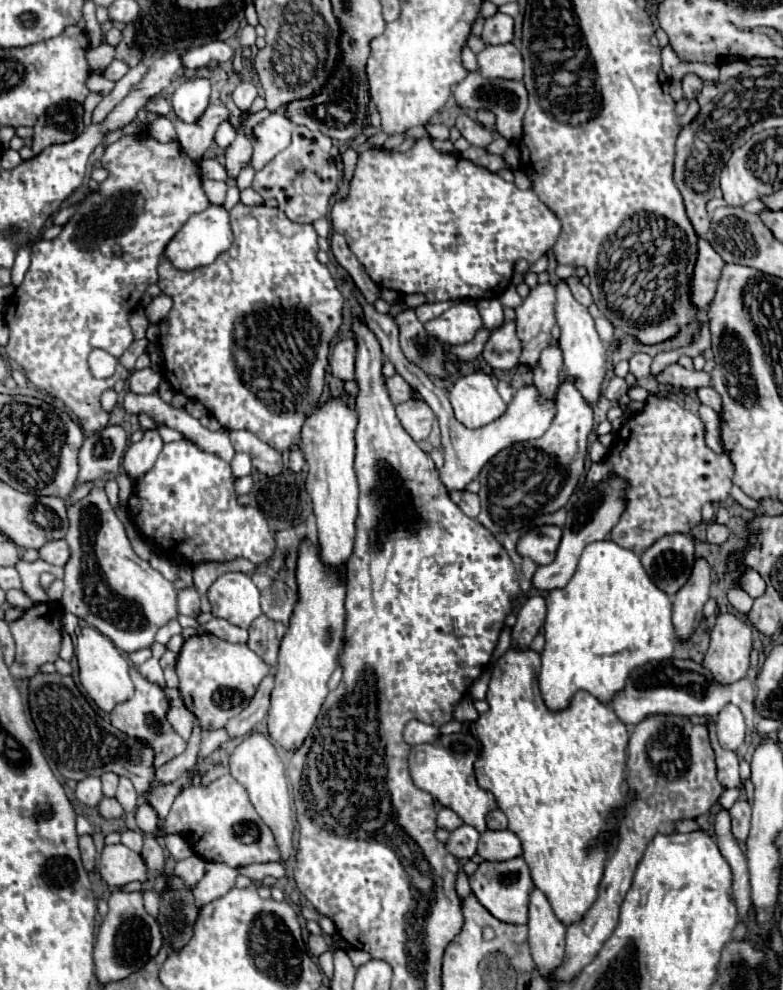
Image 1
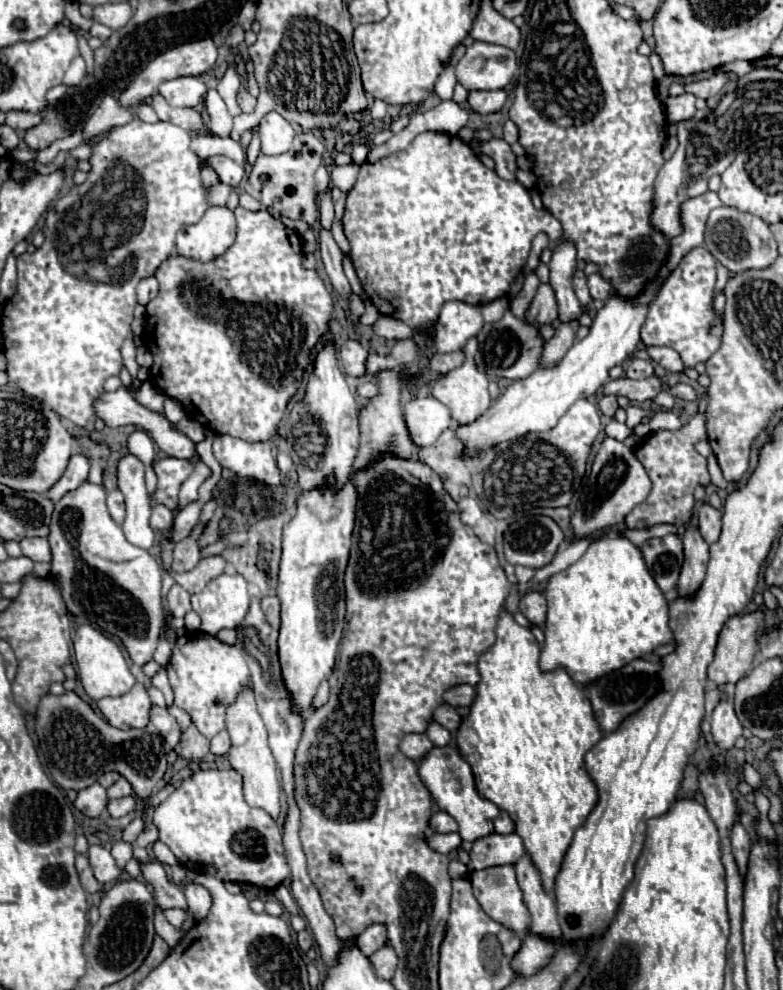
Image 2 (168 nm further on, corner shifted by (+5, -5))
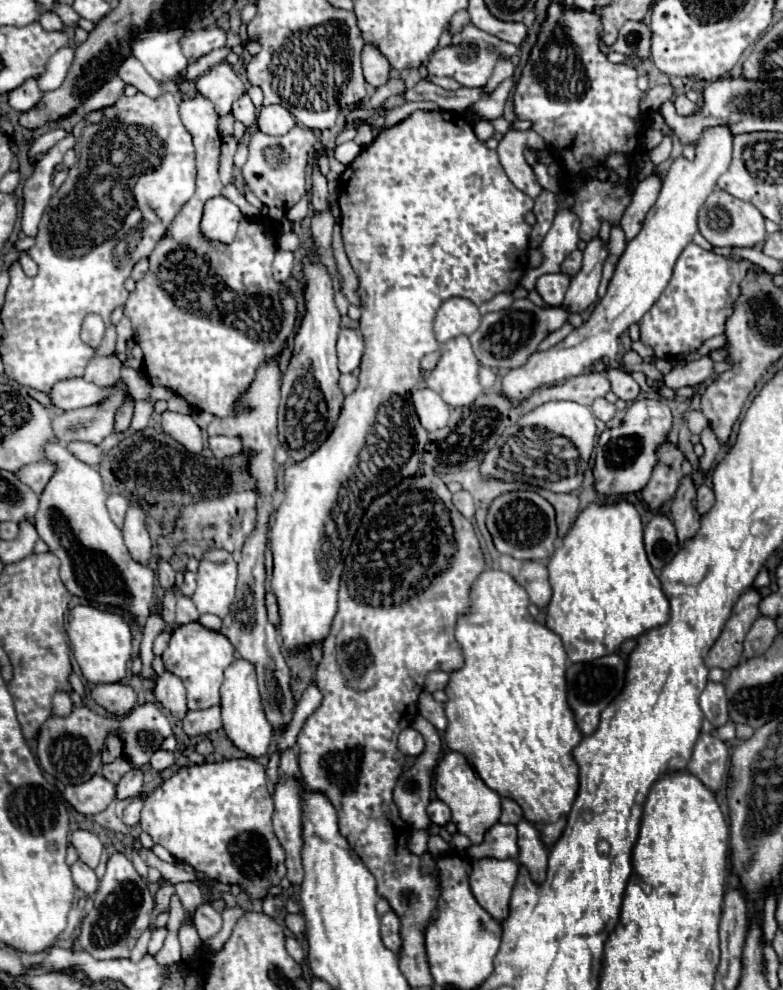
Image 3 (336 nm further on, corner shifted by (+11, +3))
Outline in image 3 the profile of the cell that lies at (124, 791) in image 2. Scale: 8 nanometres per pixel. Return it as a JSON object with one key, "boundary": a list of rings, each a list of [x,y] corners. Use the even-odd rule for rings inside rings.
{"boundary":[[[118,756],[114,762],[102,766],[102,776],[108,778],[108,780],[112,780],[116,784],[130,768],[132,768],[132,764],[128,762],[128,758],[126,756]]]}

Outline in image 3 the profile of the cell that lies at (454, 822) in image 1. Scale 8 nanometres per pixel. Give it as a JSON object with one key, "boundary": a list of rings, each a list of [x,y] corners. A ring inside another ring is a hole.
{"boundary":[[[432,800],[428,806],[428,816],[434,824],[444,826],[450,822],[450,808],[442,800]]]}

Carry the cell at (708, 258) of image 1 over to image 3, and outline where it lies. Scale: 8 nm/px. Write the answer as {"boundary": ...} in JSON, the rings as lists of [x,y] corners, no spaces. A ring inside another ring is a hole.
{"boundary":[[[690,242],[680,254],[666,290],[638,322],[640,342],[654,350],[656,360],[672,360],[680,354],[696,352],[706,340],[724,332],[724,324],[740,296],[740,282],[748,272],[760,274],[762,268],[748,260],[718,256]]]}

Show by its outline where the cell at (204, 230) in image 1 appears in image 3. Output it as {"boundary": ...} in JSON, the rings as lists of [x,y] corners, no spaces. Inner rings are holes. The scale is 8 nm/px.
{"boundary":[[[216,196],[206,202],[202,216],[202,232],[210,240],[230,244],[236,236],[236,228],[242,220],[240,208],[224,196]]]}

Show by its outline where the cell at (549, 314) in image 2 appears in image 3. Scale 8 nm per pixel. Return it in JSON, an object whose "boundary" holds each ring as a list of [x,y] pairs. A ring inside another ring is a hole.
{"boundary":[[[562,272],[544,274],[536,282],[536,290],[540,292],[540,296],[544,298],[544,302],[548,306],[560,306],[564,300],[564,294],[568,290],[568,284],[570,284],[568,274],[562,274]]]}

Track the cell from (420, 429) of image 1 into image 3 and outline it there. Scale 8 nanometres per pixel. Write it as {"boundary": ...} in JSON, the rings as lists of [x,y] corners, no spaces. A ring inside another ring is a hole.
{"boundary":[[[414,388],[412,390],[412,402],[416,408],[416,414],[420,416],[420,422],[426,430],[438,430],[448,424],[450,418],[450,406],[430,388]]]}

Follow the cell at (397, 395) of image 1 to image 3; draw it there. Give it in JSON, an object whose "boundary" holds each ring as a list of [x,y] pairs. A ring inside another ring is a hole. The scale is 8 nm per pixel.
{"boundary":[[[342,374],[338,384],[340,384],[340,388],[342,388],[344,394],[352,394],[356,390],[356,386],[358,386],[358,378],[354,374]]]}

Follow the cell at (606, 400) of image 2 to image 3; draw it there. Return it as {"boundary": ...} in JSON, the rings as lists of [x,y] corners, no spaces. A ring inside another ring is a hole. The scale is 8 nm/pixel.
{"boundary":[[[596,398],[592,402],[592,412],[600,422],[610,422],[616,416],[616,408],[614,404],[610,404],[606,398]]]}

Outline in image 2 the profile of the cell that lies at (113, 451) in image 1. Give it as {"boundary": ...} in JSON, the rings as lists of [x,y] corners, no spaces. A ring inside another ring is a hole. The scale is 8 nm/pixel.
{"boundary":[[[72,454],[64,476],[58,480],[58,484],[54,484],[54,488],[50,488],[48,498],[58,502],[66,492],[72,492],[80,484],[84,484],[88,478],[88,472],[90,472],[90,460],[84,454]]]}

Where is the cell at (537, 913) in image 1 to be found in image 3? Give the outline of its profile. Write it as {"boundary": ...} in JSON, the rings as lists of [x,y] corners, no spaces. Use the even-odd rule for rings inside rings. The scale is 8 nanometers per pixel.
{"boundary":[[[520,820],[518,824],[518,844],[520,844],[520,856],[518,862],[524,864],[530,874],[532,880],[542,882],[546,876],[546,866],[548,866],[548,846],[542,842],[538,828],[528,822],[528,820]]]}

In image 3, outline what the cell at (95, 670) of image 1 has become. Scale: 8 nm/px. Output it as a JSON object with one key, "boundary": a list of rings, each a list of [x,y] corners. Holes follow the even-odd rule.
{"boundary":[[[78,604],[68,614],[66,632],[72,644],[74,658],[88,682],[120,682],[126,676],[126,666],[132,658],[132,626],[124,616],[90,604]]]}

